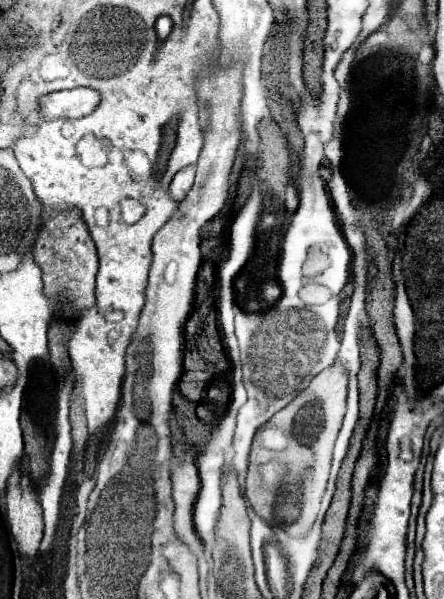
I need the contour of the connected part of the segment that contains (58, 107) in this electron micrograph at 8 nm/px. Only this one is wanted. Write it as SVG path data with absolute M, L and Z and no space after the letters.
M75 87L69 91L55 91L41 99L41 109L47 119L55 117L83 117L89 115L97 105L101 97L91 87Z

